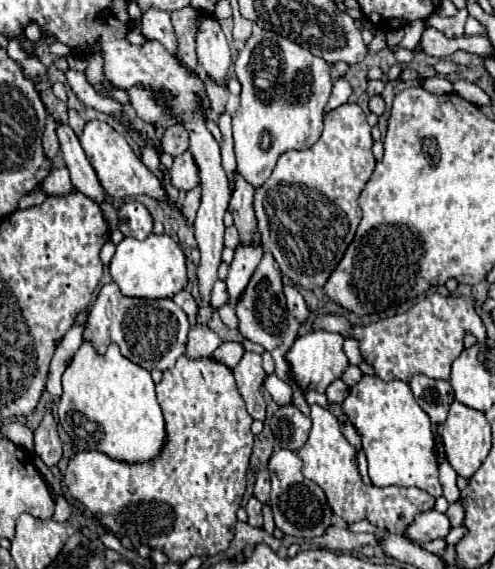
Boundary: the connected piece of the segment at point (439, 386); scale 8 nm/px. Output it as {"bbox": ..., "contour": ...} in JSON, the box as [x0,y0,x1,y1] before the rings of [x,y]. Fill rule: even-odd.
{"bbox":[409,375,453,425],"contour":[[[413,375],[409,387],[431,421],[435,425],[441,425],[449,413],[449,405],[453,403],[453,389],[449,381],[431,379],[427,375]]]}

